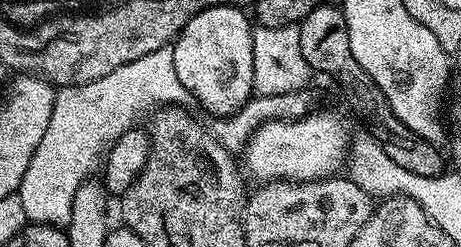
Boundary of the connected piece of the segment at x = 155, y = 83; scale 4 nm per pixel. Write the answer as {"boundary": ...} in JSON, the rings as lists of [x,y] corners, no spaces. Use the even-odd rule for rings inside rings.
{"boundary":[[[168,47],[150,51],[150,55],[142,55],[142,59],[126,63],[126,67],[118,67],[118,71],[102,75],[102,79],[94,79],[94,83],[63,86],[56,93],[46,135],[42,135],[38,147],[32,152],[30,167],[26,167],[26,175],[18,190],[29,222],[37,225],[67,226],[78,187],[82,187],[82,183],[95,174],[92,173],[95,169],[97,172],[101,168],[102,158],[112,148],[113,143],[128,129],[133,128],[143,113],[148,115],[165,107],[184,107],[189,104],[187,101],[190,101],[190,94],[186,87],[182,87],[178,71],[174,71],[174,55]]]}

